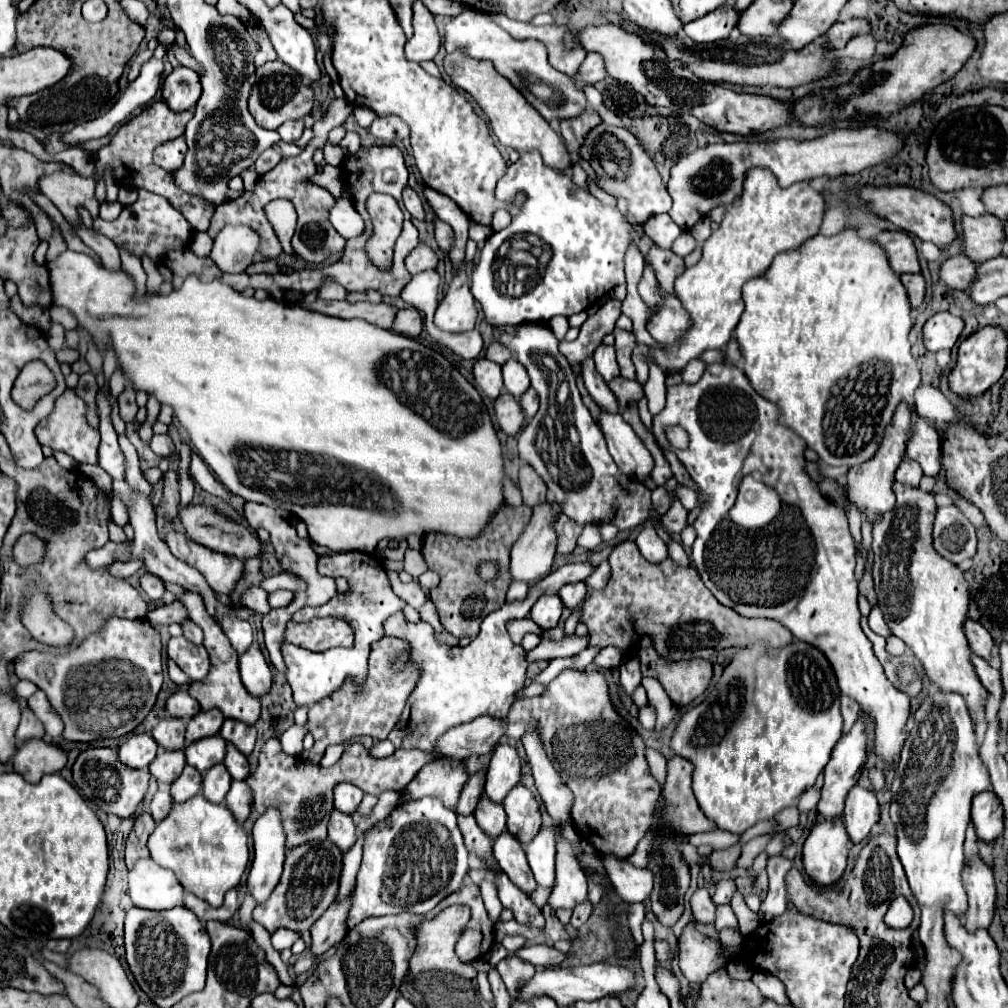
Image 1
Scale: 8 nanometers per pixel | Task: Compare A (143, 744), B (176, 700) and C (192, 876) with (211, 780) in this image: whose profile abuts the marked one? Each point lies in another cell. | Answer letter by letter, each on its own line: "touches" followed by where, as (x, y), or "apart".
A: apart
B: apart
C: touches (210, 800)

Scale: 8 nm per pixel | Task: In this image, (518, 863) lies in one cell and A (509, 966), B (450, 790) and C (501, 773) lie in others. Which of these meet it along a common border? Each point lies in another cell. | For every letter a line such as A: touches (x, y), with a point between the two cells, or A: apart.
A: apart
B: apart
C: apart

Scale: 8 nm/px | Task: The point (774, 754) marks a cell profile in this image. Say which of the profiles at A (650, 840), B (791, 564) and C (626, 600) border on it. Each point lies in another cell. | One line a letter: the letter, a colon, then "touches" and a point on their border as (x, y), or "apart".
A: touches (693, 790)
B: touches (827, 659)
C: touches (766, 642)

